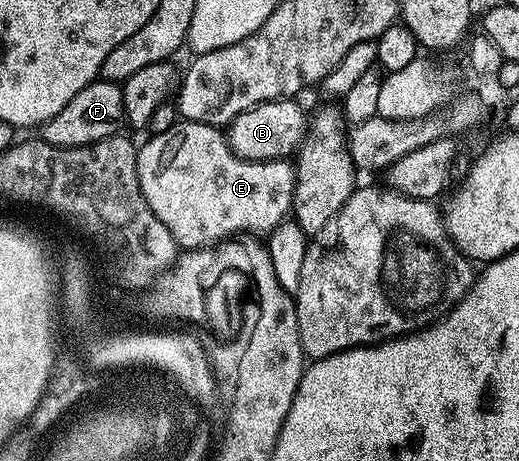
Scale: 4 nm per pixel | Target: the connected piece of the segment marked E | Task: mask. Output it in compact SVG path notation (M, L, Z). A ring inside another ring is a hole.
M180 119L172 128L165 130L165 134L151 136L144 144L140 143L135 157L141 194L145 194L149 210L153 210L153 214L165 222L165 227L169 234L173 234L180 249L209 246L246 230L255 234L270 234L292 211L291 199L295 196L294 167L283 158L240 160L232 154L224 133L214 124Z

